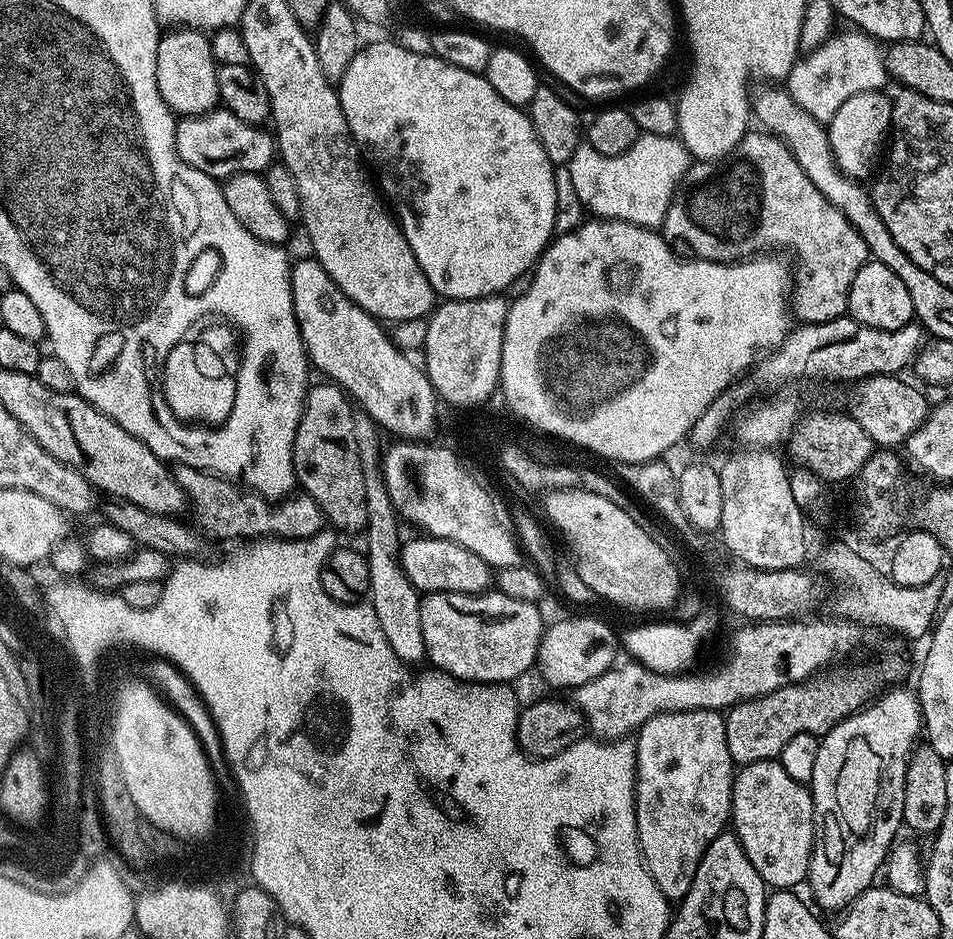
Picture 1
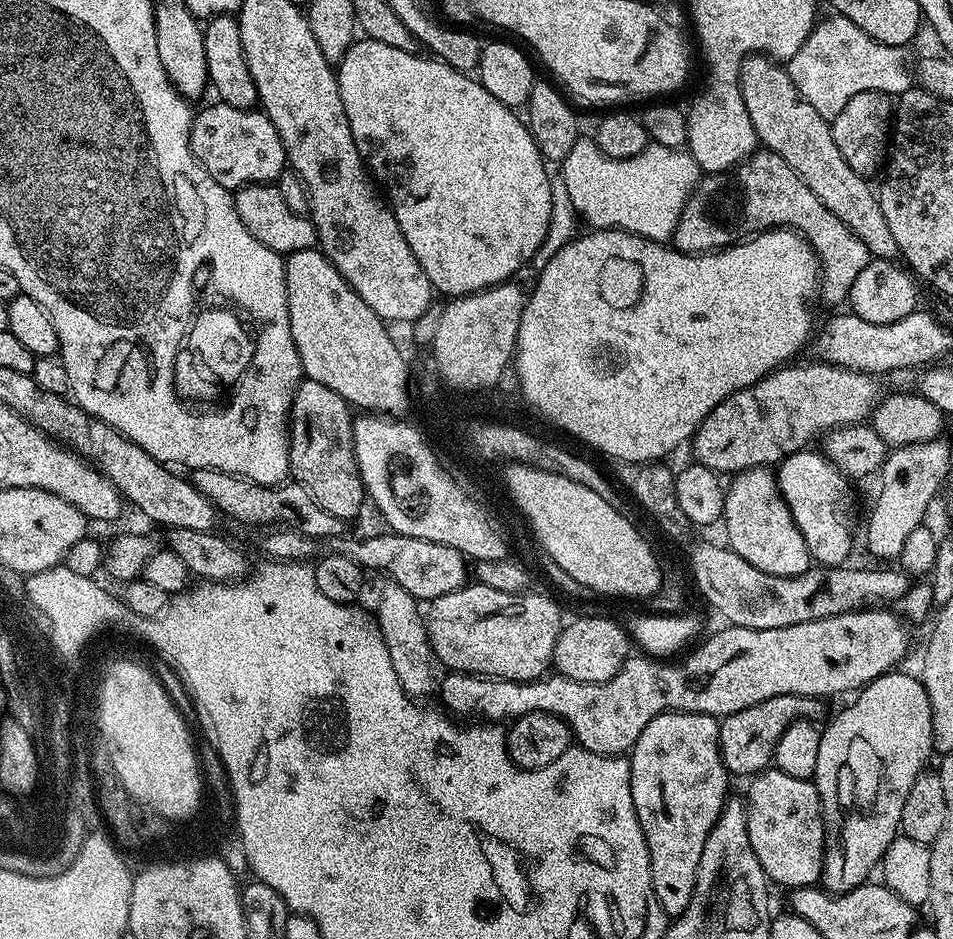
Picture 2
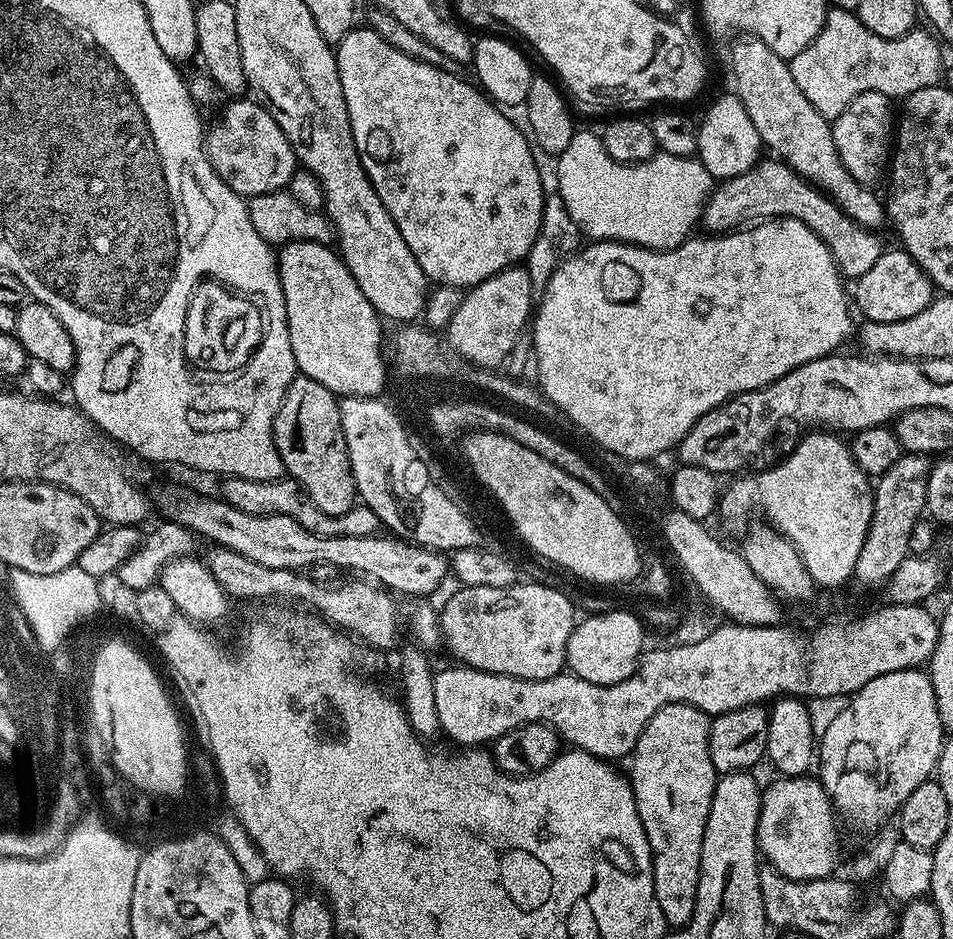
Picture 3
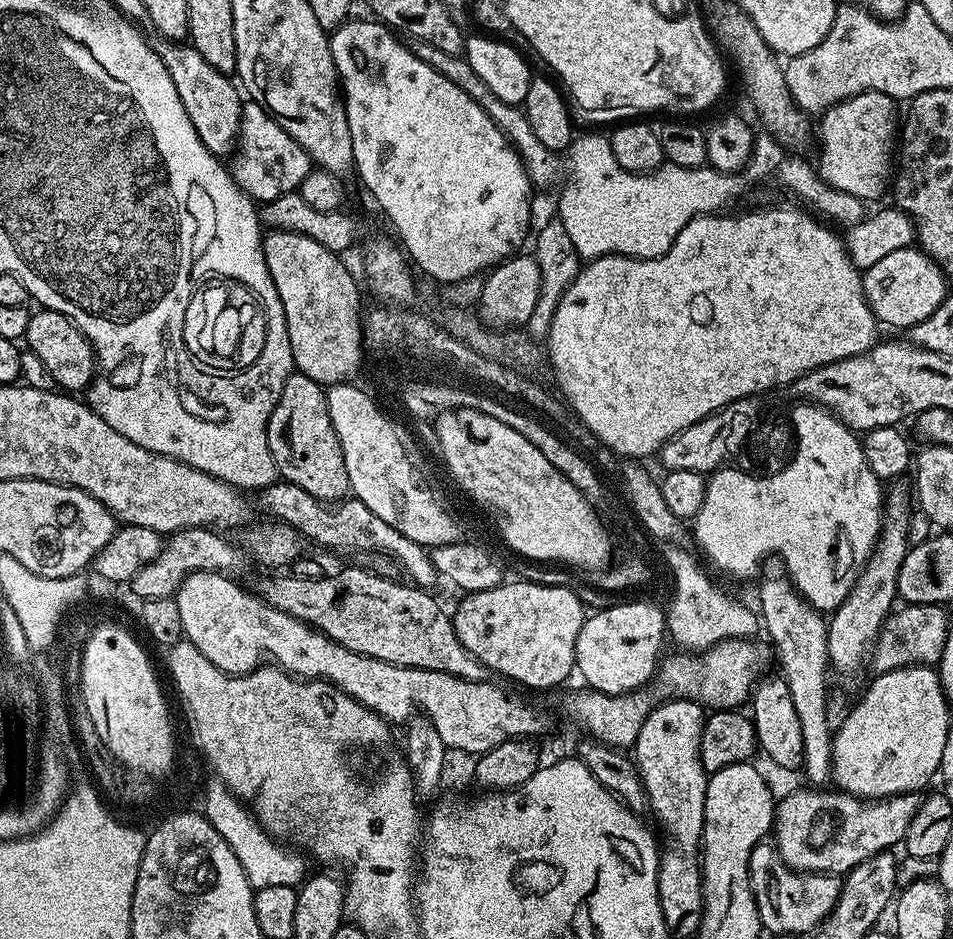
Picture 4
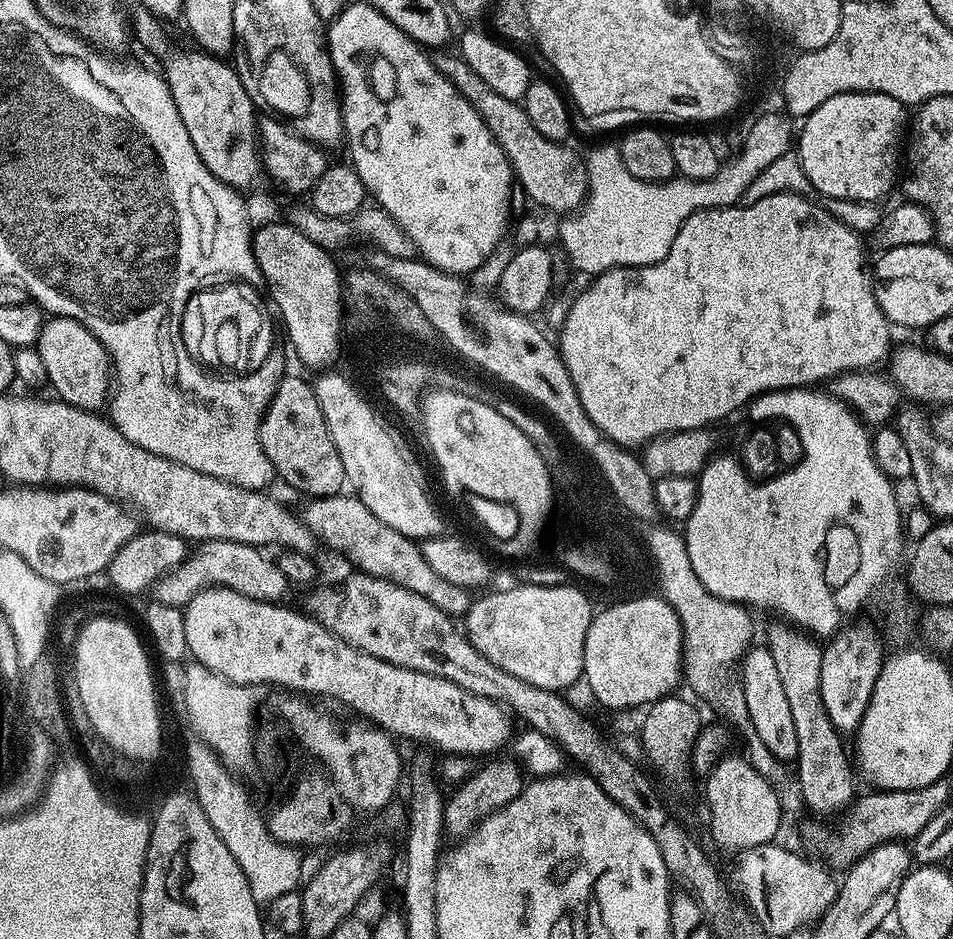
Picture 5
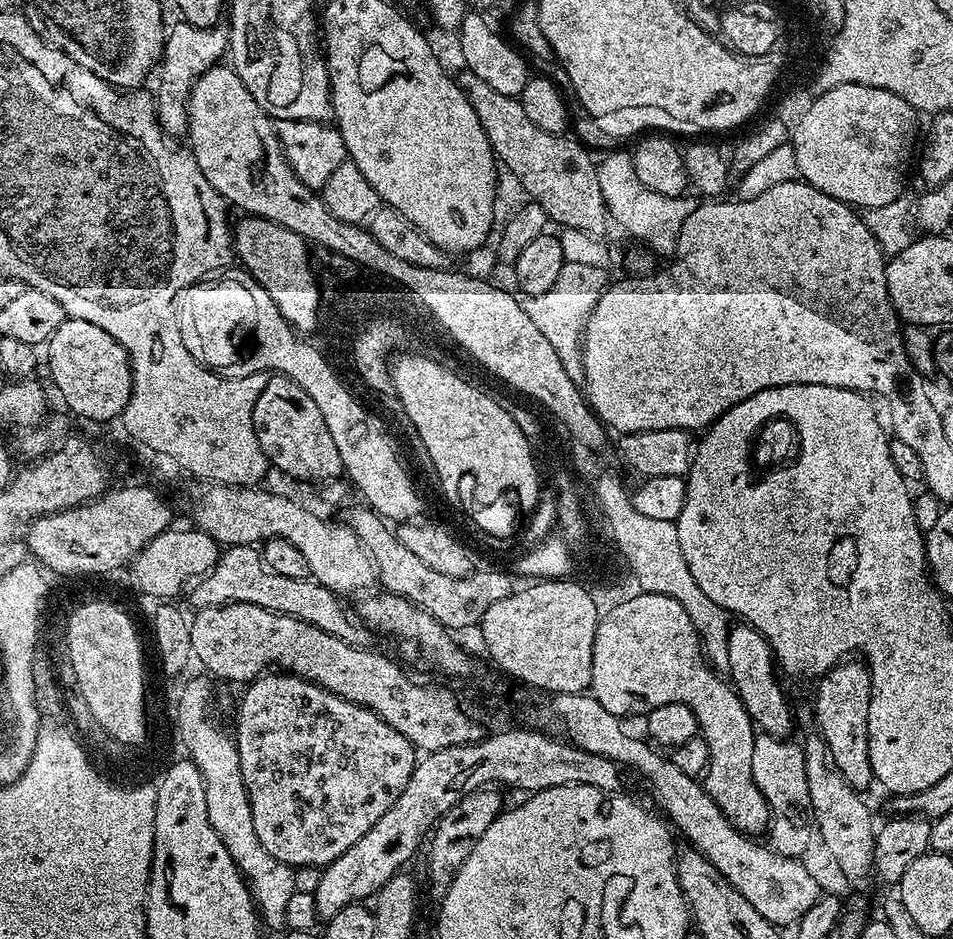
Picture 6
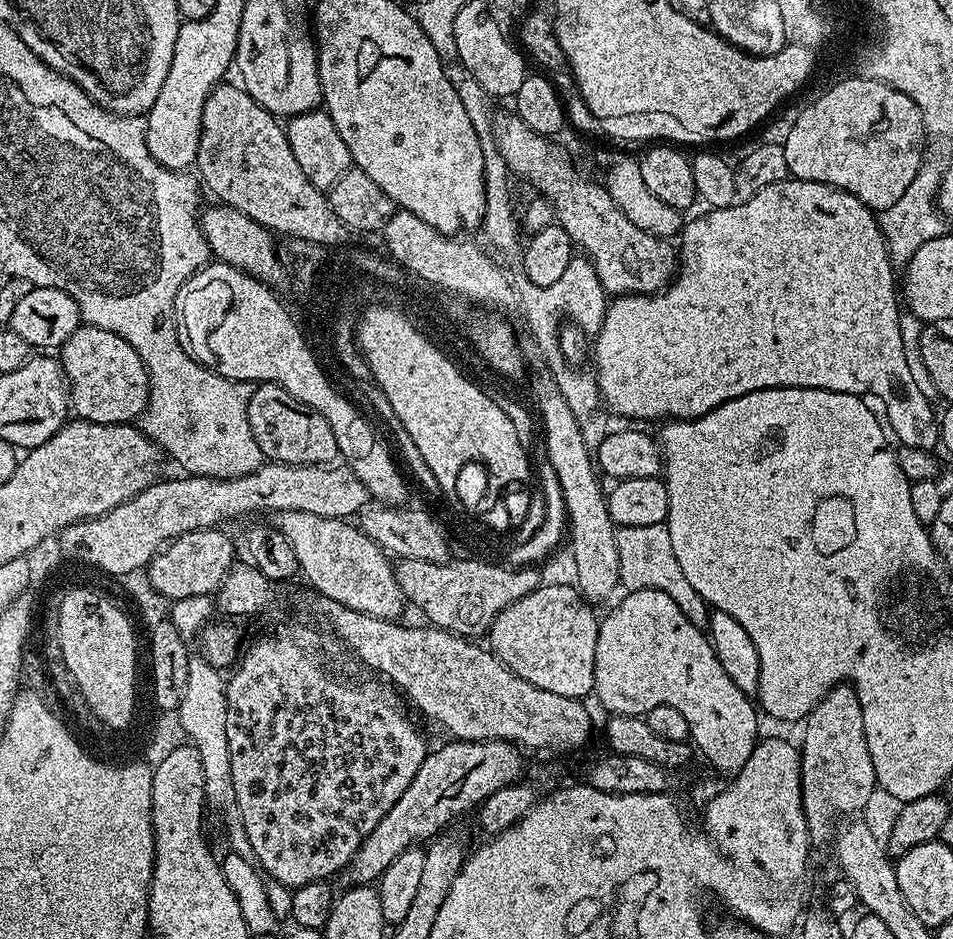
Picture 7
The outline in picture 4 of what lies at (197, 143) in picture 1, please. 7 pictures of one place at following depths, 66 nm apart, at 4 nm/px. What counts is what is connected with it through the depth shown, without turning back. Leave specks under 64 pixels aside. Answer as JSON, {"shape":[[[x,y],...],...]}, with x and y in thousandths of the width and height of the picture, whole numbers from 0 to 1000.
{"shape":[[[268,109],[256,111],[252,122],[252,144],[248,147],[242,170],[241,182],[246,194],[270,215],[296,211],[296,207],[312,203],[317,190],[321,190],[329,178],[325,164],[321,164],[321,160],[317,160],[317,155],[313,155],[313,151],[308,151],[296,134],[292,134],[283,120]]]}

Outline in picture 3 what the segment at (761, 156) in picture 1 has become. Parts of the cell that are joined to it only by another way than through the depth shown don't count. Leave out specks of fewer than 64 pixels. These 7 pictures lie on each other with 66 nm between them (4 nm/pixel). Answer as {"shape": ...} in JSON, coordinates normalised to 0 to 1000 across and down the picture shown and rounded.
{"shape":[[[814,168],[799,169],[788,181],[774,185],[765,192],[757,192],[747,201],[747,208],[739,216],[739,228],[737,239],[744,248],[759,249],[761,247],[770,247],[790,236],[801,236],[811,232],[828,230],[854,245],[863,258],[867,258],[869,265],[873,267],[873,274],[877,276],[877,281],[881,285],[881,293],[887,296],[900,296],[921,279],[921,275],[930,267],[930,260],[922,256],[918,246],[900,241],[885,224],[869,212],[859,201],[852,199],[847,192],[839,188],[833,180],[828,179],[826,175]]]}

